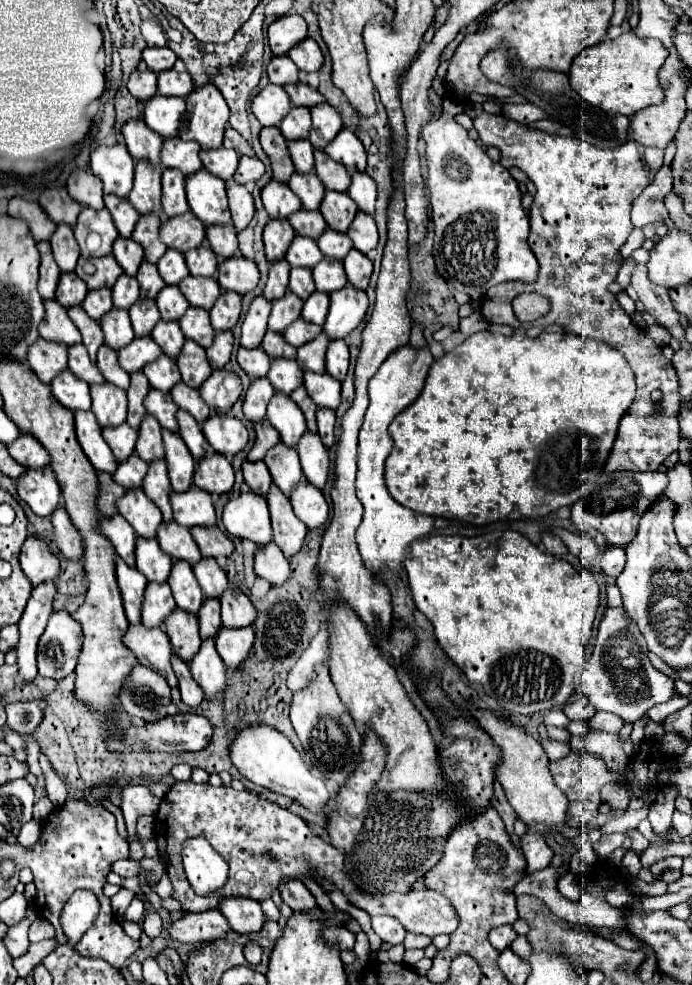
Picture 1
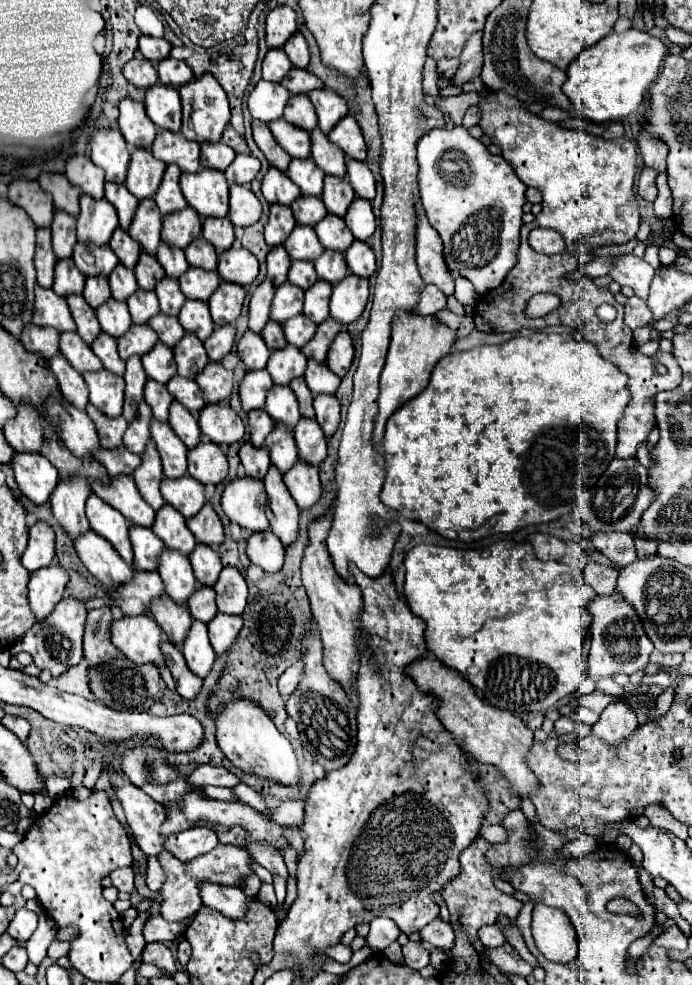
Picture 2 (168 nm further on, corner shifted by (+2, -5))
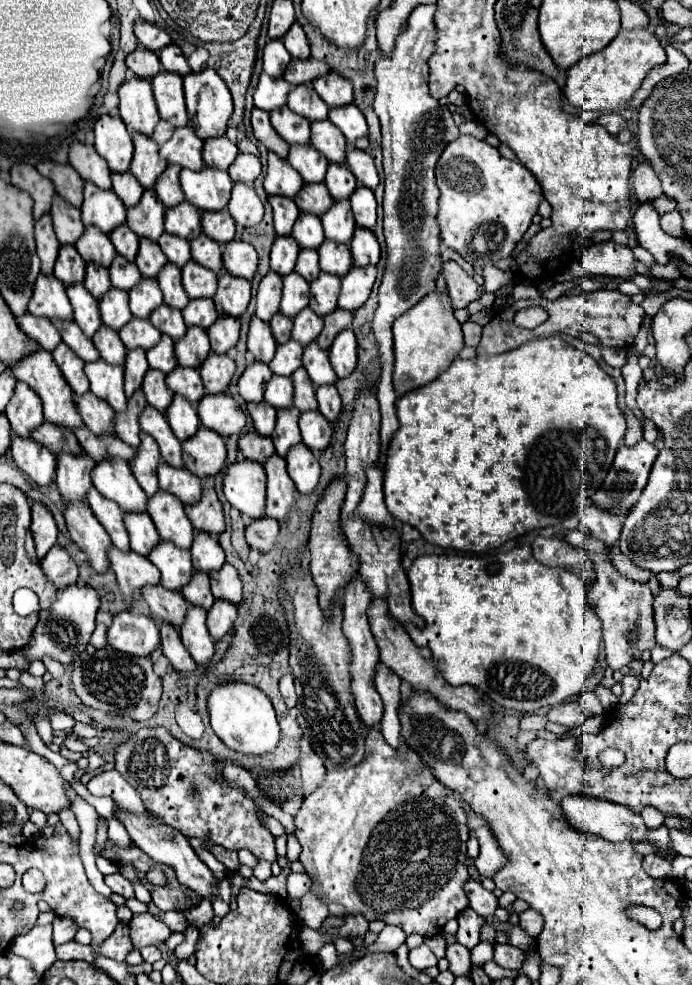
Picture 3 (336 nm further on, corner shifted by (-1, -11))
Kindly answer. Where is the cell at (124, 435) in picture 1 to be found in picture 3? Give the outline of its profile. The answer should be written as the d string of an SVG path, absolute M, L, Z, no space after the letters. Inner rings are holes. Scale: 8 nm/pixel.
M88 391L86 395L76 395L74 393L74 401L76 401L76 407L78 407L78 413L84 421L84 425L96 433L96 435L102 435L102 433L112 433L112 419L114 419L114 411L112 407L96 397L92 391Z

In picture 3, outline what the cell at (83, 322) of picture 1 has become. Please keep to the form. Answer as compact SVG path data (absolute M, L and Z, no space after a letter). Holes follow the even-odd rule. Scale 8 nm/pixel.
M84 283L68 285L66 293L68 293L72 309L74 309L74 321L82 327L84 335L92 337L98 331L98 327L102 325L100 311L98 311L98 299L84 287Z

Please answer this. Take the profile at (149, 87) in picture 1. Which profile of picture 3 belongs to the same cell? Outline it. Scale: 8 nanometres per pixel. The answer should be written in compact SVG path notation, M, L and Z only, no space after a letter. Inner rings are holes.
M136 47L132 53L128 53L126 57L126 65L140 77L154 77L156 73L162 71L160 67L160 59L158 53L144 49L144 47Z

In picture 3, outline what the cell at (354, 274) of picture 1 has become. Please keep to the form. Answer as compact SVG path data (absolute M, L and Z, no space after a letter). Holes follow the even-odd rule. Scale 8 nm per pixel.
M356 227L356 233L350 243L350 251L352 251L356 267L376 265L380 259L380 245L378 245L374 231L368 231L364 227Z

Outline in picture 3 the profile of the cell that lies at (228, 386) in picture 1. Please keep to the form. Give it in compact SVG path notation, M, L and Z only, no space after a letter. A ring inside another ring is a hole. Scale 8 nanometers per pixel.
M210 351L206 361L200 367L200 375L202 375L206 391L208 393L222 393L222 391L226 391L234 371L236 371L236 365L226 353L220 355L220 353Z

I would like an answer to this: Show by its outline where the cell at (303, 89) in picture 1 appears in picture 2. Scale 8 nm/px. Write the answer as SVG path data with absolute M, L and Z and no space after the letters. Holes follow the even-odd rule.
M291 69L289 77L285 77L281 81L281 85L291 93L291 95L307 95L313 89L323 89L323 83L313 77L313 73L305 71L305 69Z

